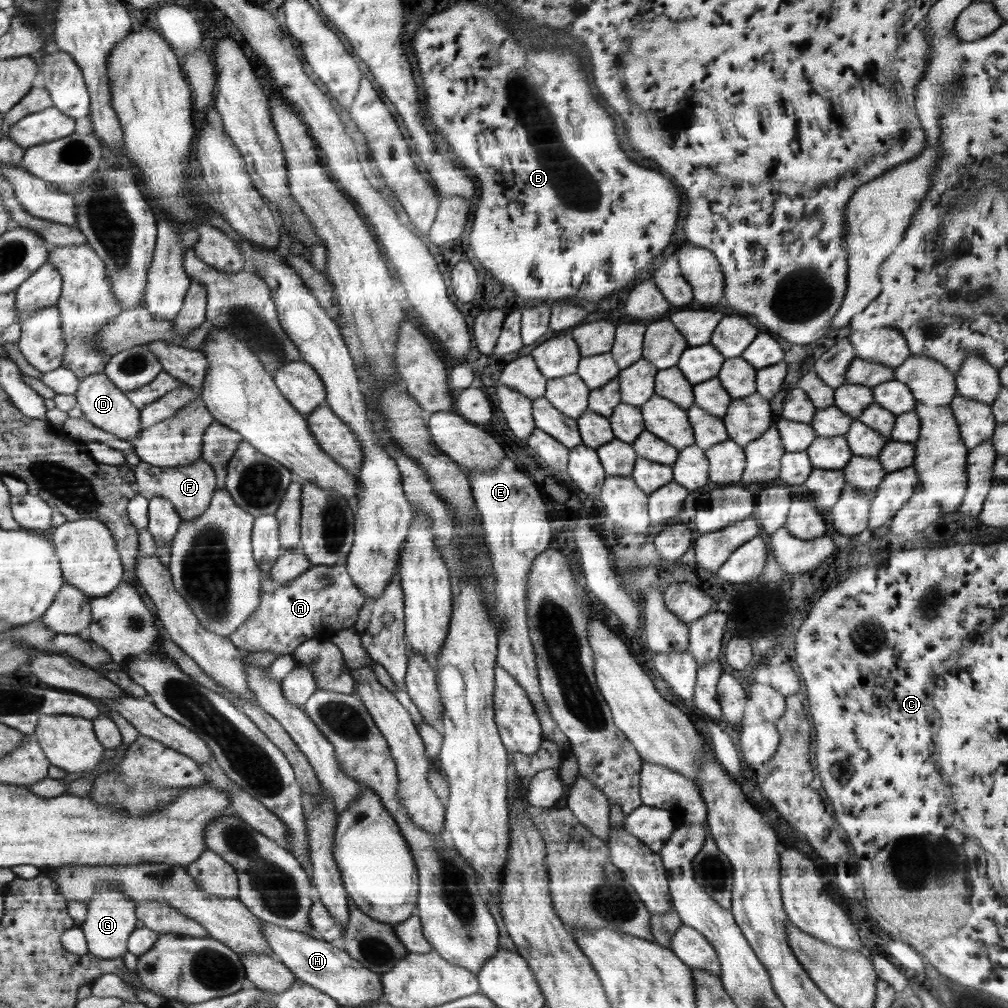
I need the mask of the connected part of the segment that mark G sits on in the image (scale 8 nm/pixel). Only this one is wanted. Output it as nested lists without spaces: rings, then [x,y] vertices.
[[[100,886],[95,898],[87,904],[87,915],[80,927],[85,934],[90,953],[100,958],[113,959],[122,957],[128,951],[127,941],[137,929],[136,922],[138,922],[136,902],[114,888]]]

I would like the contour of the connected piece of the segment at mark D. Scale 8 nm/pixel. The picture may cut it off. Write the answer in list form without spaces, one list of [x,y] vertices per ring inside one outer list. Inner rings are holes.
[[[103,372],[91,374],[83,378],[74,394],[77,404],[80,406],[83,417],[94,426],[116,435],[120,440],[132,444],[133,440],[142,432],[140,418],[142,412],[136,407],[124,391],[120,390]]]

